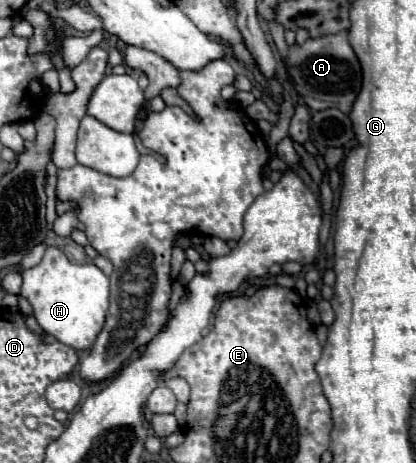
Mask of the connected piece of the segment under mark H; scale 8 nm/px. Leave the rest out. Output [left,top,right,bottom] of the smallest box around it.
[19,247,109,351]

